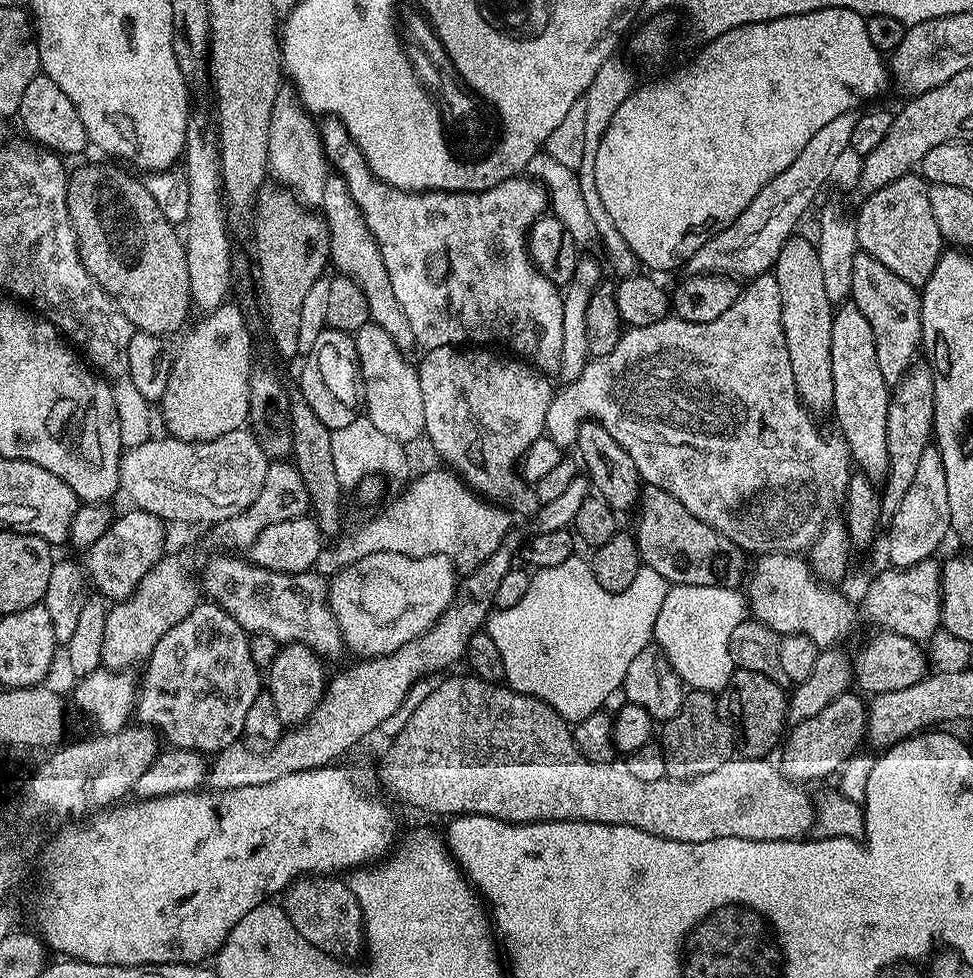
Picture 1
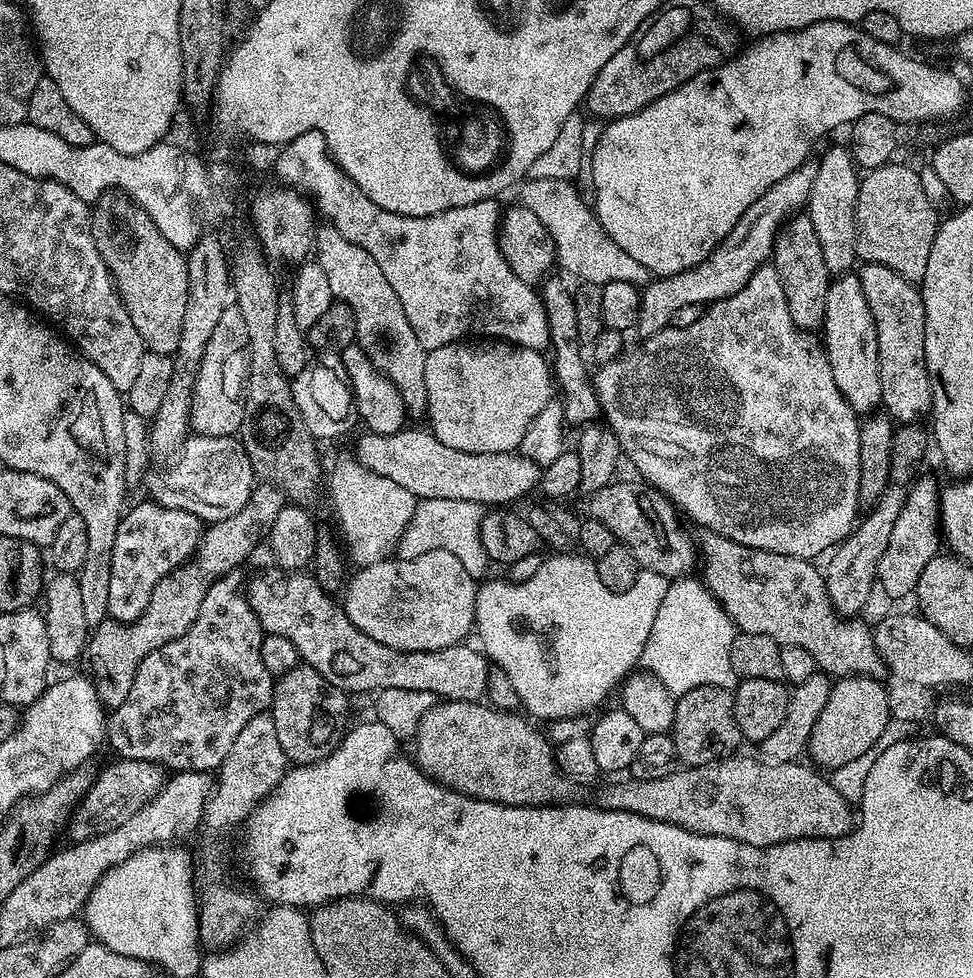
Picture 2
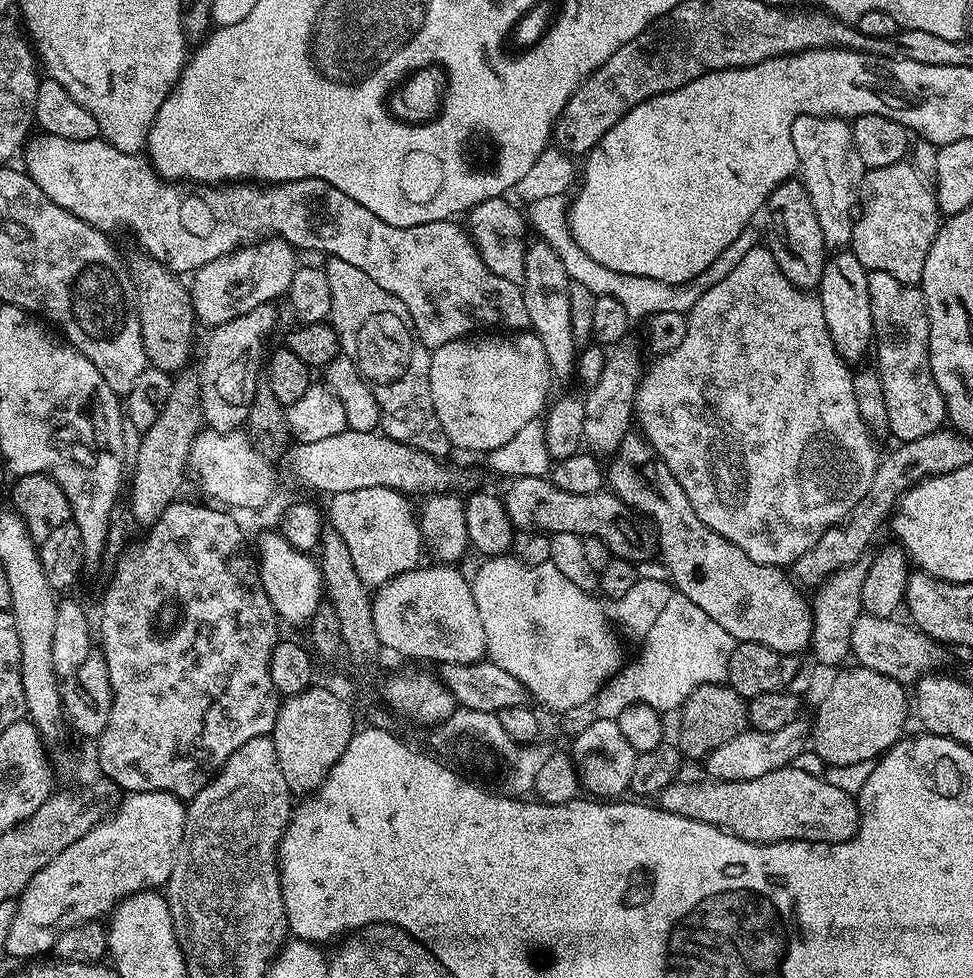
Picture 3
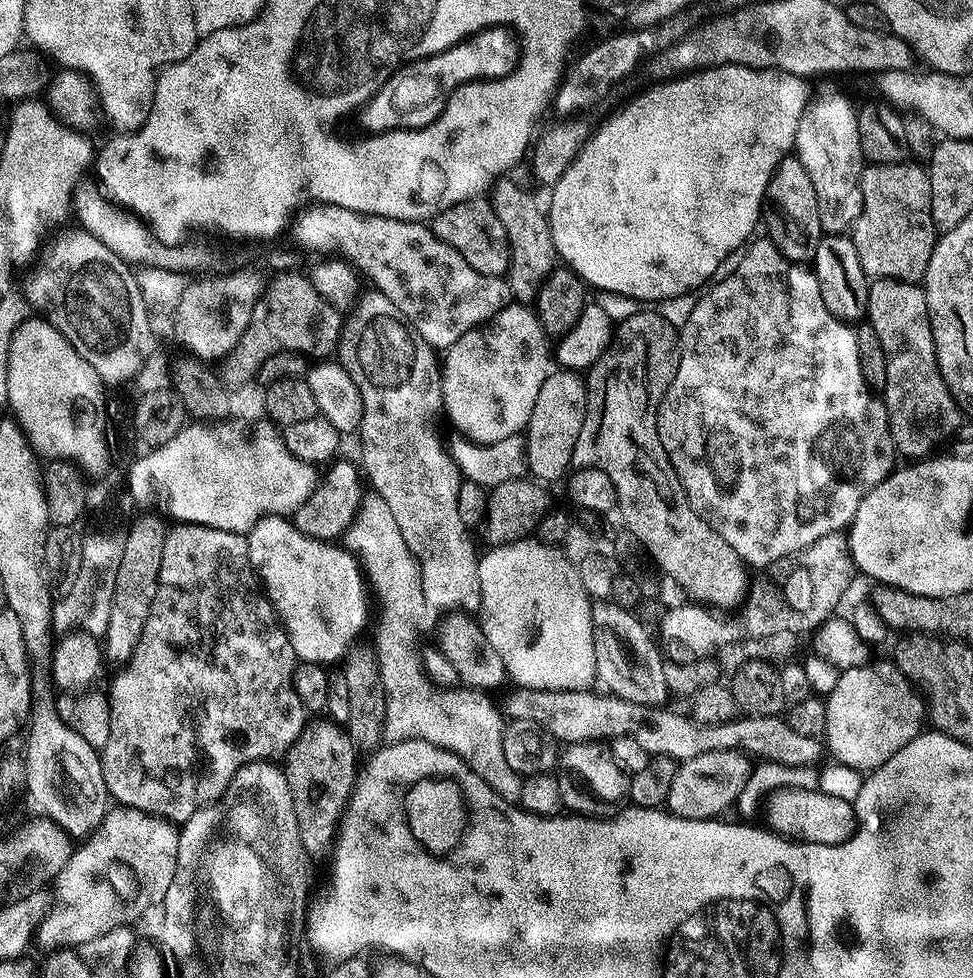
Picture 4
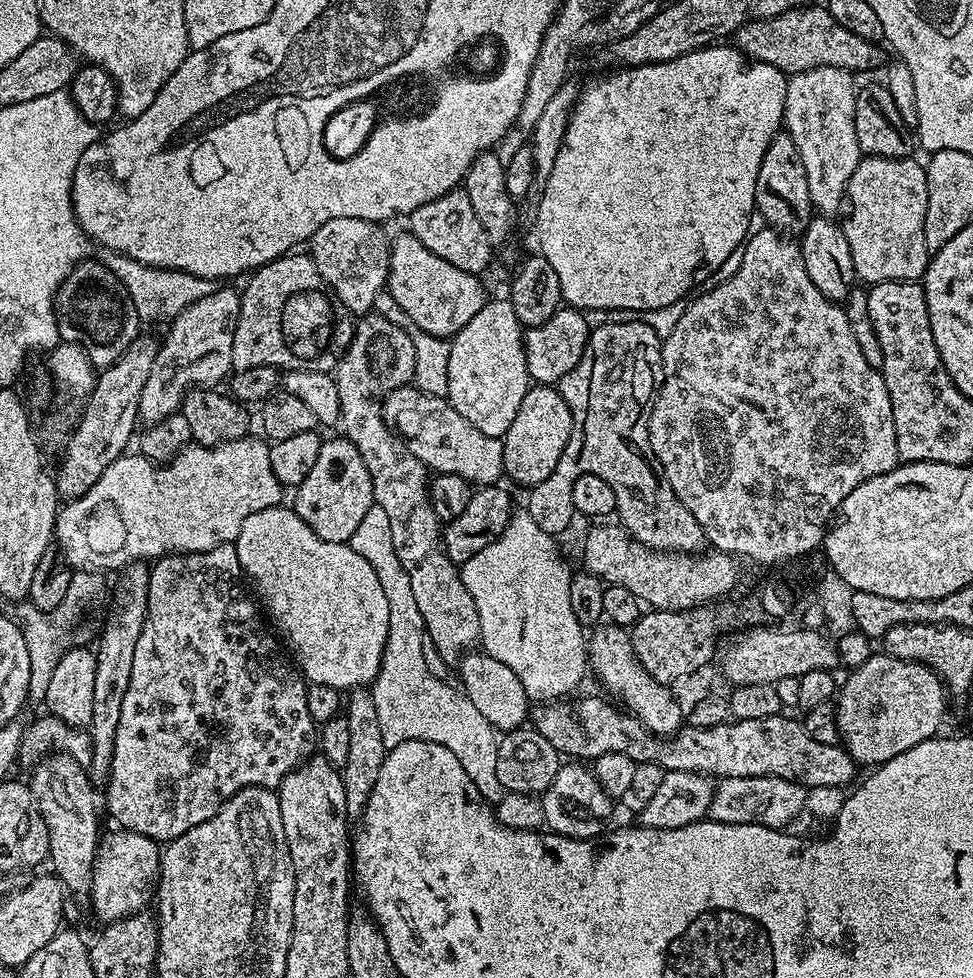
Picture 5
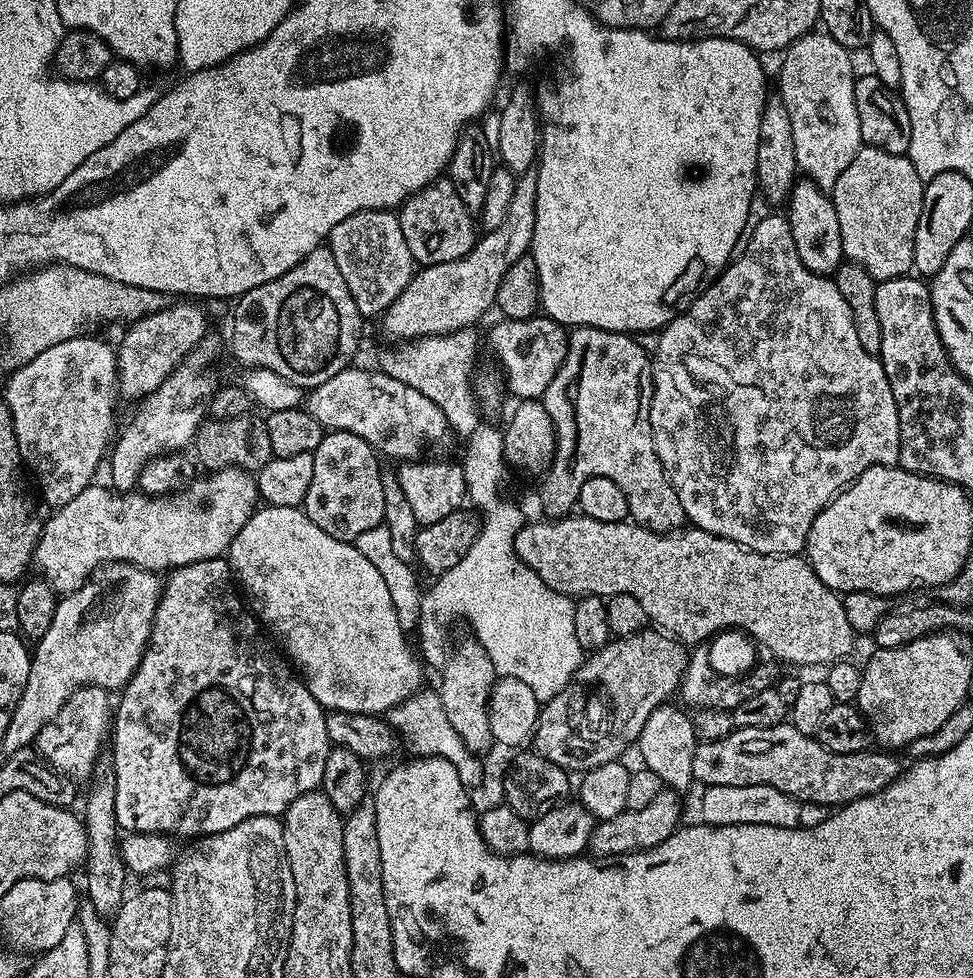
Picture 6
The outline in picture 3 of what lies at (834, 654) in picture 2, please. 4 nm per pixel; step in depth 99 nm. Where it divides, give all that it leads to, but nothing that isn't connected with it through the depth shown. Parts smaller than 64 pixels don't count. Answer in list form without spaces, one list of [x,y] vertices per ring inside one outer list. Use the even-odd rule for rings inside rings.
[[[643,435],[625,436],[620,444],[618,459],[620,461],[616,464],[616,472],[620,475],[619,491],[632,495],[630,508],[633,513],[641,512],[652,519],[652,524],[656,527],[656,540],[660,543],[660,556],[668,567],[667,575],[675,591],[690,598],[695,606],[704,610],[714,622],[718,622],[737,643],[758,642],[781,654],[805,651],[811,642],[812,605],[809,597],[804,597],[805,593],[794,583],[793,577],[783,567],[756,564],[754,558],[746,558],[746,554],[734,546],[734,542],[722,538],[705,526],[698,514],[694,514],[694,506],[690,506],[686,490],[682,490],[674,474],[670,474],[670,470],[661,462]]]

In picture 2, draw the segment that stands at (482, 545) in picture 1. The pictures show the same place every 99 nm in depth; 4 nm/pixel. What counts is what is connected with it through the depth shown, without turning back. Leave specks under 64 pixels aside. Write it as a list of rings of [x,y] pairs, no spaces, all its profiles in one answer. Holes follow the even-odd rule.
[[[426,499],[417,503],[414,514],[407,524],[407,530],[396,547],[399,559],[421,557],[431,550],[446,550],[454,554],[465,567],[466,572],[475,579],[481,579],[490,568],[490,561],[482,546],[481,522],[486,515],[485,505],[476,502],[467,502],[461,499]]]

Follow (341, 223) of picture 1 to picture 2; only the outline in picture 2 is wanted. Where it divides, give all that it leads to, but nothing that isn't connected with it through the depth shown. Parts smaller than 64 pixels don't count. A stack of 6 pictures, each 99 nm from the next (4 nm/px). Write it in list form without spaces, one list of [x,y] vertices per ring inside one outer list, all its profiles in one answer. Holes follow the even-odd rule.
[[[331,226],[317,227],[314,260],[320,264],[323,273],[327,275],[335,299],[352,311],[356,343],[370,358],[372,365],[387,380],[394,382],[398,394],[402,394],[402,402],[407,415],[423,417],[428,410],[428,391],[426,390],[428,352],[422,346],[422,342],[418,342],[418,334],[414,334],[410,321],[406,319],[406,310],[402,310],[402,302],[398,302],[398,294],[394,294],[394,286],[390,286],[390,282],[386,282],[386,274],[382,274],[378,262],[374,262],[374,258],[370,258],[370,254],[366,254],[366,250],[362,250],[357,244],[342,238],[339,230]]]

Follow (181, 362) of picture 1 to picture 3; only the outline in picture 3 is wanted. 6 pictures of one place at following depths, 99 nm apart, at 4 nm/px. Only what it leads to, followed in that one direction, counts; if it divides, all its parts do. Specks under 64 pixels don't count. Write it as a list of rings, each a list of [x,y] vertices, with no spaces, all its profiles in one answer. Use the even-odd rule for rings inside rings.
[[[272,304],[254,306],[254,310],[242,312],[230,322],[220,324],[207,334],[208,345],[204,348],[204,368],[199,369],[200,393],[202,394],[202,414],[204,423],[214,432],[234,432],[243,429],[248,423],[248,411],[252,405],[252,395],[258,387],[256,371],[261,371],[265,359],[264,336],[268,336],[276,328],[276,312]]]

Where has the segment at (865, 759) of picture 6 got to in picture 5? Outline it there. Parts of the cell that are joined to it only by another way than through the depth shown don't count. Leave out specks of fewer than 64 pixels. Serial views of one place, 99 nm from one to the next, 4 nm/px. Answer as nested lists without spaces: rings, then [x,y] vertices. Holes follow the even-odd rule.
[[[588,696],[585,700],[580,700],[577,704],[564,704],[568,702],[540,702],[531,709],[530,724],[531,727],[538,730],[538,734],[542,734],[542,738],[546,738],[546,742],[550,742],[550,746],[554,746],[558,751],[568,758],[584,758],[580,756],[589,756],[595,758],[602,754],[610,754],[611,752],[621,752],[626,754],[631,760],[635,760],[637,764],[661,764],[663,768],[669,772],[677,772],[678,770],[686,770],[687,772],[702,772],[705,776],[713,778],[723,778],[728,776],[780,776],[786,780],[792,780],[794,783],[803,784],[805,788],[812,789],[814,787],[836,787],[848,786],[853,783],[852,775],[858,771],[858,765],[843,747],[835,744],[823,744],[814,738],[810,738],[810,734],[804,729],[803,723],[799,719],[791,720],[788,714],[781,714],[779,716],[771,716],[770,718],[754,718],[753,720],[738,720],[733,719],[727,724],[719,724],[718,726],[710,726],[709,728],[693,728],[691,726],[684,726],[680,728],[675,735],[669,735],[665,738],[663,735],[656,735],[651,732],[643,722],[633,715],[628,710],[620,713],[618,709],[612,704],[607,704],[604,700],[599,700],[596,696]]]

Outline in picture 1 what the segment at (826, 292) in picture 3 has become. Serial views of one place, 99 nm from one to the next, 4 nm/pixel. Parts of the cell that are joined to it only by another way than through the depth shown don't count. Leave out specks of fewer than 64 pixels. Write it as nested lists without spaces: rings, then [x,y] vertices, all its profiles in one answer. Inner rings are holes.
[[[844,302],[833,311],[830,326],[830,363],[834,366],[834,402],[831,411],[836,412],[836,424],[839,435],[848,443],[850,460],[863,475],[873,482],[883,481],[888,473],[888,455],[886,454],[886,410],[890,386],[886,378],[882,378],[882,370],[878,366],[878,357],[874,351],[874,330],[870,330],[870,322],[866,322],[862,310],[851,302]]]

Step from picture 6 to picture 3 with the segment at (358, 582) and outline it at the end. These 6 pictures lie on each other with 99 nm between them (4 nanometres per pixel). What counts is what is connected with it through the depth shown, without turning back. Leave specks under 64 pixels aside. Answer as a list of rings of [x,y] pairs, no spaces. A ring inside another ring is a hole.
[[[272,530],[260,540],[258,567],[262,586],[281,621],[289,620],[292,624],[300,624],[303,620],[308,622],[315,617],[325,599],[326,591],[319,563],[309,553],[290,546],[290,542],[286,542],[279,531]]]

